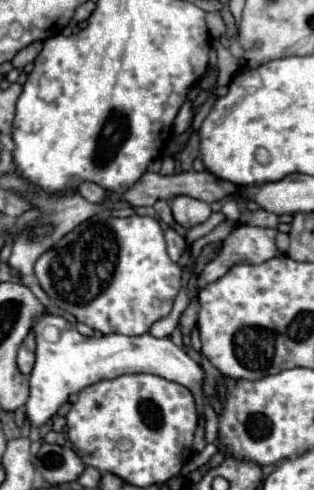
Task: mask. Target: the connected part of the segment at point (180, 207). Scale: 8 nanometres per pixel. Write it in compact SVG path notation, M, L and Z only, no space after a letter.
M177 196L173 200L173 216L179 226L193 228L211 216L211 208L207 202L201 202L189 196Z

